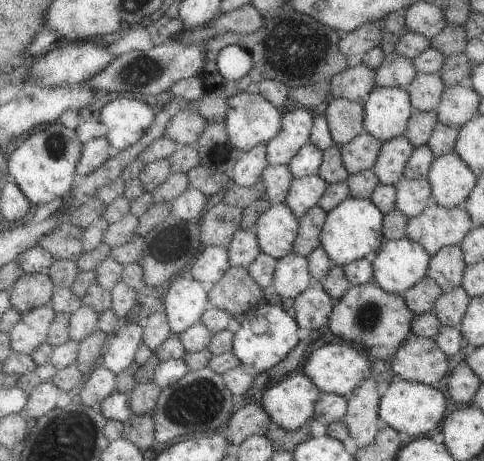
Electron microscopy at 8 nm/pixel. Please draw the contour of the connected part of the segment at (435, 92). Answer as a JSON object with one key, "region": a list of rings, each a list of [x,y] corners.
{"region":[[[416,73],[416,76],[406,85],[404,90],[409,94],[409,101],[414,111],[434,112],[444,87],[445,84],[438,73]]]}

